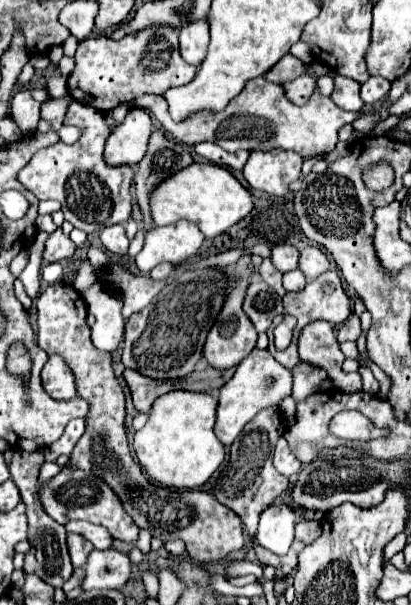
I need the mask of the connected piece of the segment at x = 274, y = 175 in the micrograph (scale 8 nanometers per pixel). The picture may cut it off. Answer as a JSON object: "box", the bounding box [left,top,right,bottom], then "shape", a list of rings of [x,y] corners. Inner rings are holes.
{"box":[244,149,302,197],"shape":[[[272,149],[272,151],[252,151],[246,165],[244,165],[244,179],[250,183],[250,187],[264,191],[268,195],[276,195],[282,197],[286,195],[290,189],[288,185],[292,181],[300,179],[300,169],[302,169],[302,157],[294,151],[284,151],[284,149]]]}

